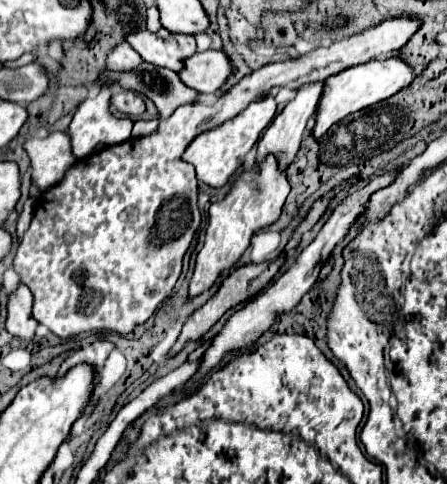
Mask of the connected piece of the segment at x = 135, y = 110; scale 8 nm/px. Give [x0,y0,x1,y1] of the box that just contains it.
[111,91,145,115]

